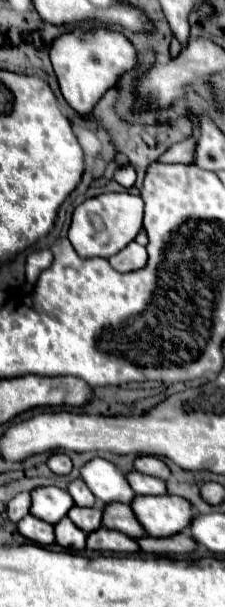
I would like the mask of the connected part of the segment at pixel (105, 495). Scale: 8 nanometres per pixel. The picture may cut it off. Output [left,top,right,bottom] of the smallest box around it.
[81,457,135,505]

